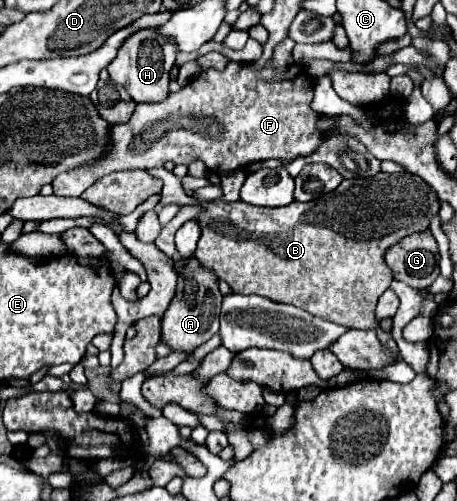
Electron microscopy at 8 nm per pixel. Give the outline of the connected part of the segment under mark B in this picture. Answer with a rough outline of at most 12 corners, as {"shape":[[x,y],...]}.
{"shape":[[421,177],[285,207],[205,203],[195,257],[235,293],[375,329],[383,255],[429,229]]}

